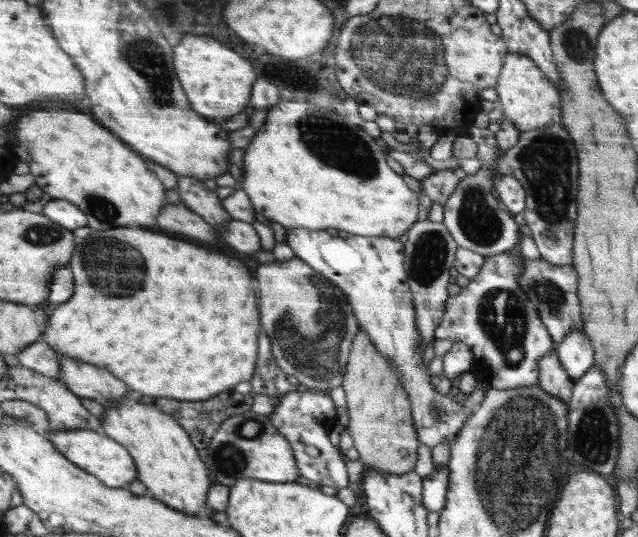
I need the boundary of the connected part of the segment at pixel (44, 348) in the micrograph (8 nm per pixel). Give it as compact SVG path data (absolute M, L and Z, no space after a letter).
M44 334L40 340L28 347L18 351L16 354L22 365L25 367L40 371L44 375L52 375L61 379L60 371L62 371L62 362L60 356L54 350L54 347L46 341Z

